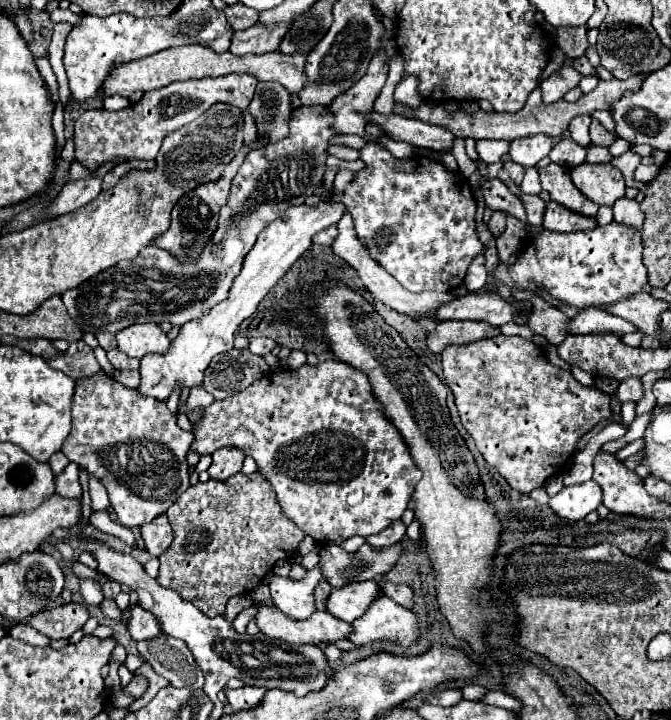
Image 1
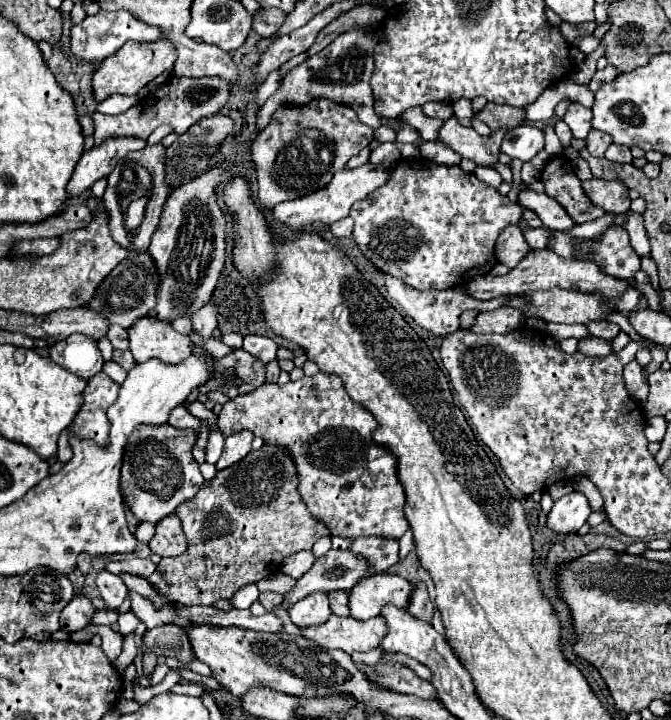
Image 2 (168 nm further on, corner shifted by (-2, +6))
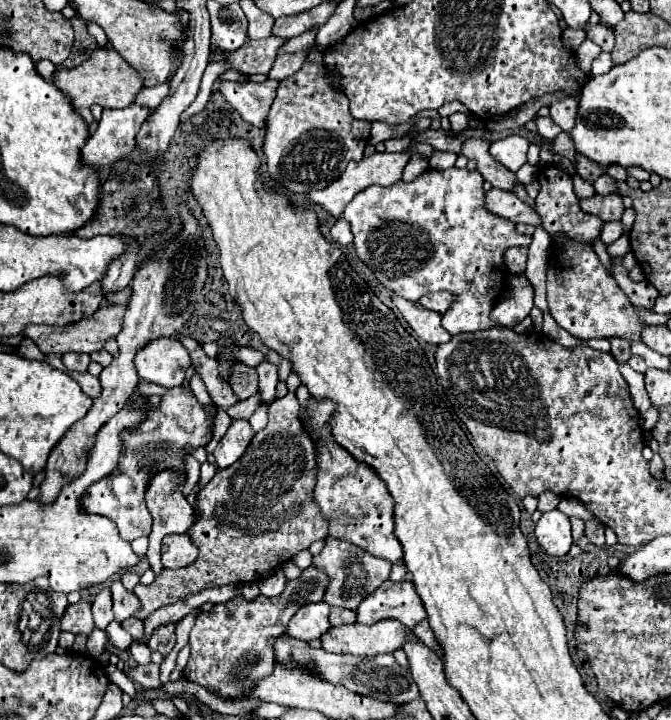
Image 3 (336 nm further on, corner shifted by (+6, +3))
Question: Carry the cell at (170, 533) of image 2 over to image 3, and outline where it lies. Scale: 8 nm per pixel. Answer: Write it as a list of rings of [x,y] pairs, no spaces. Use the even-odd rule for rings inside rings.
[[[165,535],[161,541],[163,567],[185,567],[197,559],[197,547],[187,535]]]

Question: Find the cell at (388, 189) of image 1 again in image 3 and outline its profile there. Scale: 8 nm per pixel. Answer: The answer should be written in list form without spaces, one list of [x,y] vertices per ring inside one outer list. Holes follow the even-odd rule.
[[[457,167],[445,171],[427,169],[411,183],[397,181],[391,187],[373,185],[351,199],[351,203],[345,207],[343,219],[351,223],[355,237],[353,245],[359,259],[393,293],[409,301],[419,301],[425,293],[431,291],[449,291],[457,295],[455,303],[447,309],[443,323],[450,335],[481,331],[495,325],[489,319],[489,313],[497,305],[497,297],[505,287],[507,269],[503,263],[503,253],[513,245],[531,245],[531,235],[517,233],[513,221],[505,221],[503,217],[497,217],[495,213],[489,213],[485,209],[485,189],[481,173]]]

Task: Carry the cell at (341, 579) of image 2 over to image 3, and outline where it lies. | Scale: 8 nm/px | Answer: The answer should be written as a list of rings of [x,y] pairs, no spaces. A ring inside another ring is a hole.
[[[315,565],[303,569],[301,577],[295,579],[295,581],[287,581],[285,589],[281,595],[277,597],[263,597],[259,595],[257,599],[253,601],[245,601],[241,595],[229,599],[227,603],[221,603],[221,605],[215,605],[213,611],[209,613],[201,613],[191,629],[191,659],[185,667],[185,677],[189,681],[195,681],[203,687],[207,687],[209,691],[219,691],[223,697],[237,697],[241,693],[245,693],[247,689],[253,687],[253,683],[265,675],[271,673],[273,669],[273,641],[285,633],[287,629],[287,621],[293,617],[293,613],[297,613],[297,609],[301,609],[305,603],[317,603],[317,601],[323,601],[323,593],[327,589],[329,581],[323,573],[323,569],[317,569]]]

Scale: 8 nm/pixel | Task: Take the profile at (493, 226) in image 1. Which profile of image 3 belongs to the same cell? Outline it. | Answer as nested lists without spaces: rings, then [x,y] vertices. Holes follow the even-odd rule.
[[[515,247],[505,251],[505,267],[511,273],[523,273],[527,261],[527,247]]]

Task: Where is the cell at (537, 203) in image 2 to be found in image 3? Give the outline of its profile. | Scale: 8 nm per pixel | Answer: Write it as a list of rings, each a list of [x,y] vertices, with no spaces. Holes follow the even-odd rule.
[[[491,189],[487,193],[487,209],[511,219],[513,223],[529,223],[529,225],[541,225],[539,213],[535,213],[535,207],[523,203],[513,191],[503,189]]]

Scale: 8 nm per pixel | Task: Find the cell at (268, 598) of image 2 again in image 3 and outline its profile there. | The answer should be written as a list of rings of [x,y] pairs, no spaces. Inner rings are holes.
[[[275,569],[273,573],[269,573],[267,577],[263,577],[263,579],[259,581],[261,595],[265,595],[265,597],[275,597],[275,595],[279,595],[279,593],[283,591],[285,583],[287,583],[287,579],[285,579],[283,571],[281,571],[281,569]]]

